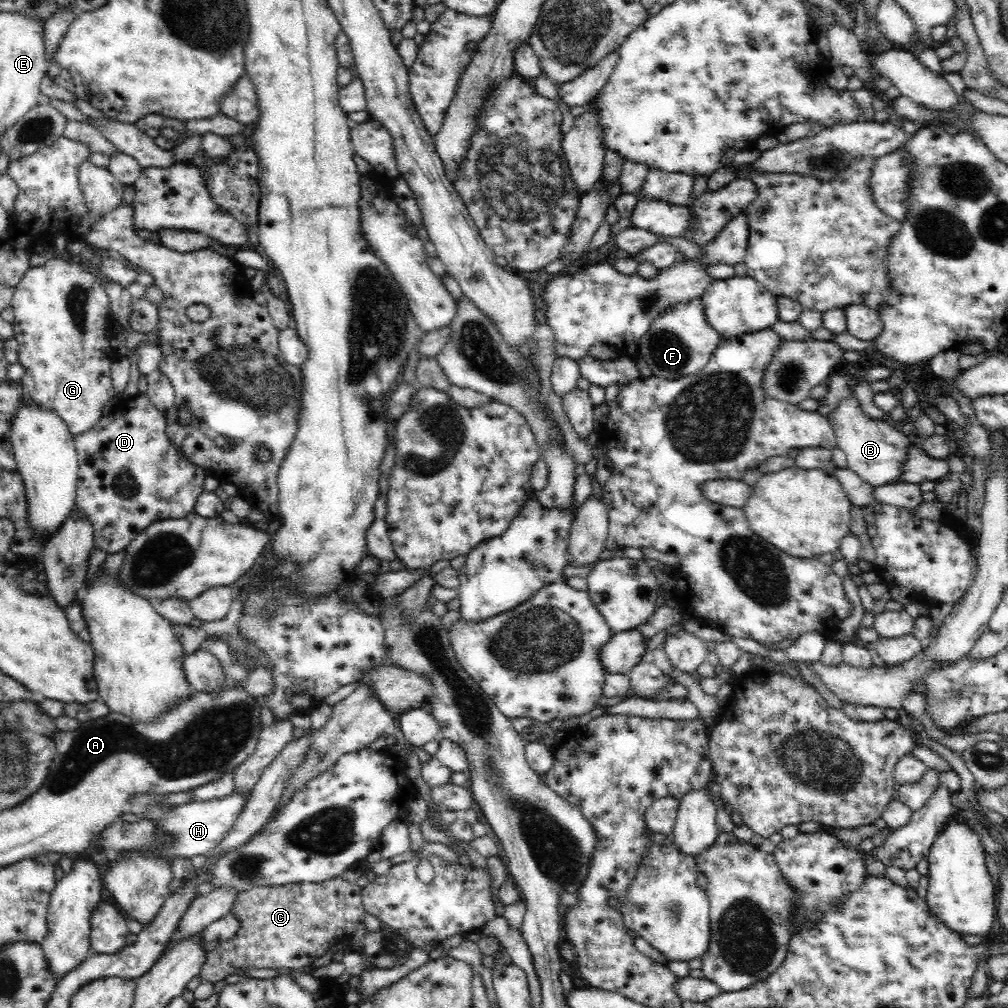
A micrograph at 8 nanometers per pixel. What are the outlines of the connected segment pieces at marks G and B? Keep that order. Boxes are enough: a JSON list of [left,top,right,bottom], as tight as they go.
[[11,253,118,435],[827,369,910,488]]

